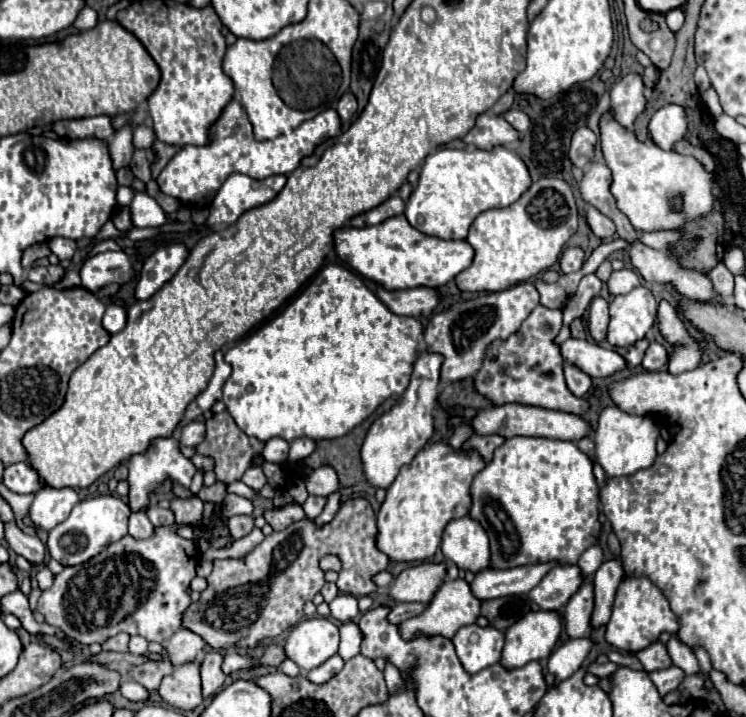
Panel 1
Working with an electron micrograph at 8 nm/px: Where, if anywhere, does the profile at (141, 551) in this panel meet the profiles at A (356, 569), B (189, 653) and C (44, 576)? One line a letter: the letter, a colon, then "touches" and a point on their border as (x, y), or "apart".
A: touches (182, 614)
B: touches (172, 635)
C: touches (52, 583)

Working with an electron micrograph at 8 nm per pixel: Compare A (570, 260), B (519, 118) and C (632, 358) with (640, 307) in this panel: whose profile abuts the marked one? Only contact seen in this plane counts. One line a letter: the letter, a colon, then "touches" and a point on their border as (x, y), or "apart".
A: apart
B: apart
C: touches (634, 343)

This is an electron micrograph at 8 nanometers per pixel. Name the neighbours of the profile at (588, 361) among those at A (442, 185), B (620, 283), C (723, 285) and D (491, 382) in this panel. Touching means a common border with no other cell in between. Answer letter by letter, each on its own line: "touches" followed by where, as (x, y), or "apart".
A: apart
B: apart
C: apart
D: touches (560, 355)

